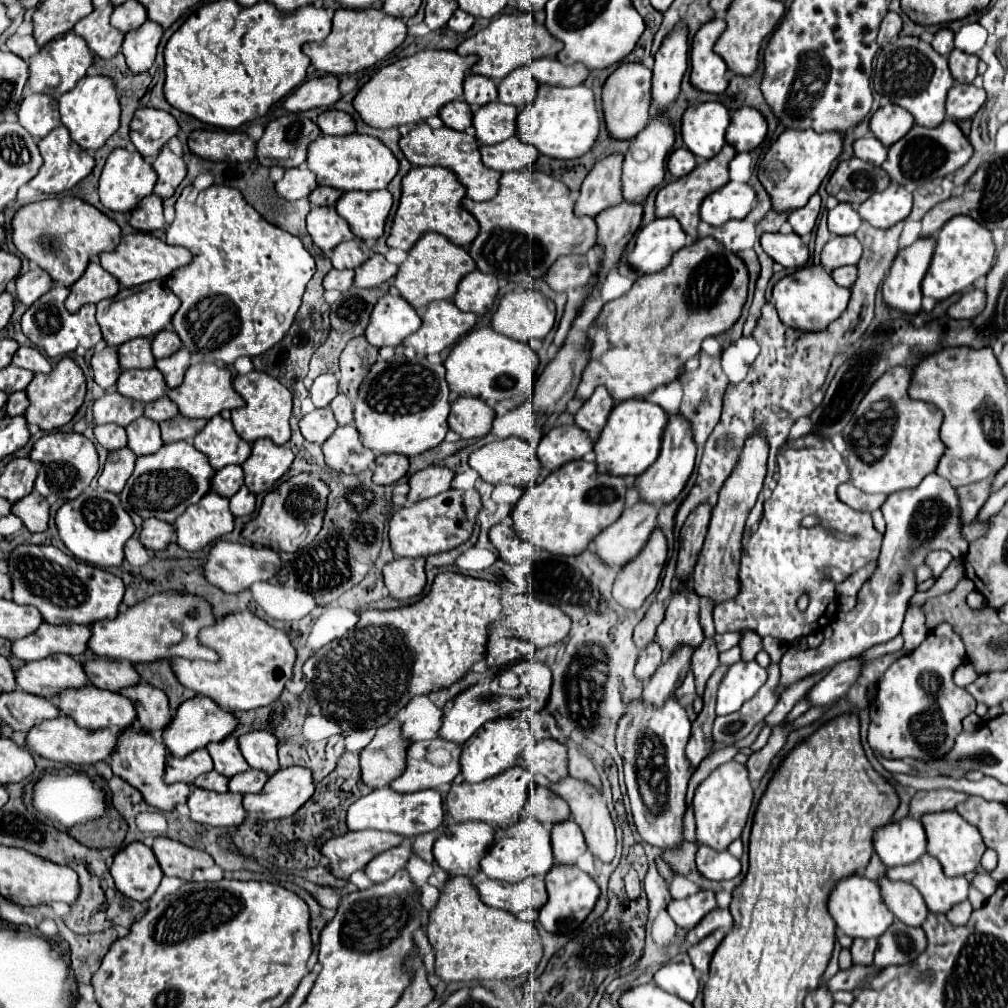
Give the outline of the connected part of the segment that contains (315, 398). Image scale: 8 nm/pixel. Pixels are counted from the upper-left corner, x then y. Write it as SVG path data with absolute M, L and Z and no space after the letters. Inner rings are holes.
M324 373L320 377L316 377L310 397L314 407L328 407L332 403L332 399L338 395L338 379L332 373Z

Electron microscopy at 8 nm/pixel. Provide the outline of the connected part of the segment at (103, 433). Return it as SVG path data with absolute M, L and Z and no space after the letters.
M96 425L94 435L96 435L96 441L108 451L114 451L126 445L126 431L120 425Z

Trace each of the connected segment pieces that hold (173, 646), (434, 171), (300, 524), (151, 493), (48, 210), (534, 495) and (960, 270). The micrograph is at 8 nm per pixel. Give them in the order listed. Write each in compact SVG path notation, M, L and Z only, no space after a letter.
M156 593L126 611L120 611L114 619L94 621L90 625L92 637L88 647L98 657L108 659L128 659L136 661L156 661L156 659L170 659L170 657L184 657L184 659L204 659L204 661L218 661L216 651L198 643L198 631L206 625L212 625L216 619L212 615L210 605L194 595L182 593Z
M412 167L408 171L408 175L402 179L402 197L400 197L400 205L398 205L398 211L396 211L396 217L394 217L394 225L392 225L390 237L386 241L388 247L398 247L398 249L408 251L418 241L418 237L422 233L426 233L426 231L442 233L450 241L454 241L456 245L468 247L478 235L478 221L474 219L474 215L470 215L470 211L460 207L460 201L464 197L466 197L466 187L460 185L458 177L452 171L448 171L446 167Z
M302 471L282 481L270 493L266 493L258 515L244 525L242 537L252 545L272 547L274 551L290 553L290 551L304 549L314 541L314 537L322 529L322 517L326 513L328 495L330 495L330 487L318 475Z
M166 443L160 451L136 459L136 469L130 475L124 491L120 493L120 501L126 511L134 511L144 519L156 517L174 523L188 505L198 503L210 491L212 477L214 469L208 457L196 451L192 443Z
M64 195L20 207L12 219L12 241L28 261L34 261L54 281L70 287L82 277L92 255L114 251L118 247L120 227L90 203Z
M570 461L552 471L542 483L526 487L520 501L512 507L514 531L524 541L554 555L578 555L592 539L612 525L622 509L626 497L626 483L622 477L598 473L594 463Z
M966 215L952 217L936 237L936 249L932 255L932 263L922 281L922 293L936 301L942 301L954 293L966 291L978 277L984 277L994 259L994 241L986 227L978 225L974 219Z

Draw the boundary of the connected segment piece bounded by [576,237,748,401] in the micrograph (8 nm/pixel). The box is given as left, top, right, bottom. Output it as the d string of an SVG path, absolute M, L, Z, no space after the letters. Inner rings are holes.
M702 237L694 245L682 247L678 253L674 253L674 259L662 271L652 275L638 275L628 293L604 305L604 311L600 311L600 315L596 317L594 331L590 333L590 359L584 367L576 397L586 401L600 383L608 389L614 401L624 401L646 397L656 387L676 381L686 361L700 353L702 339L710 335L720 335L736 323L746 301L746 291L746 265L738 255L730 251L726 263L726 249L712 237Z

